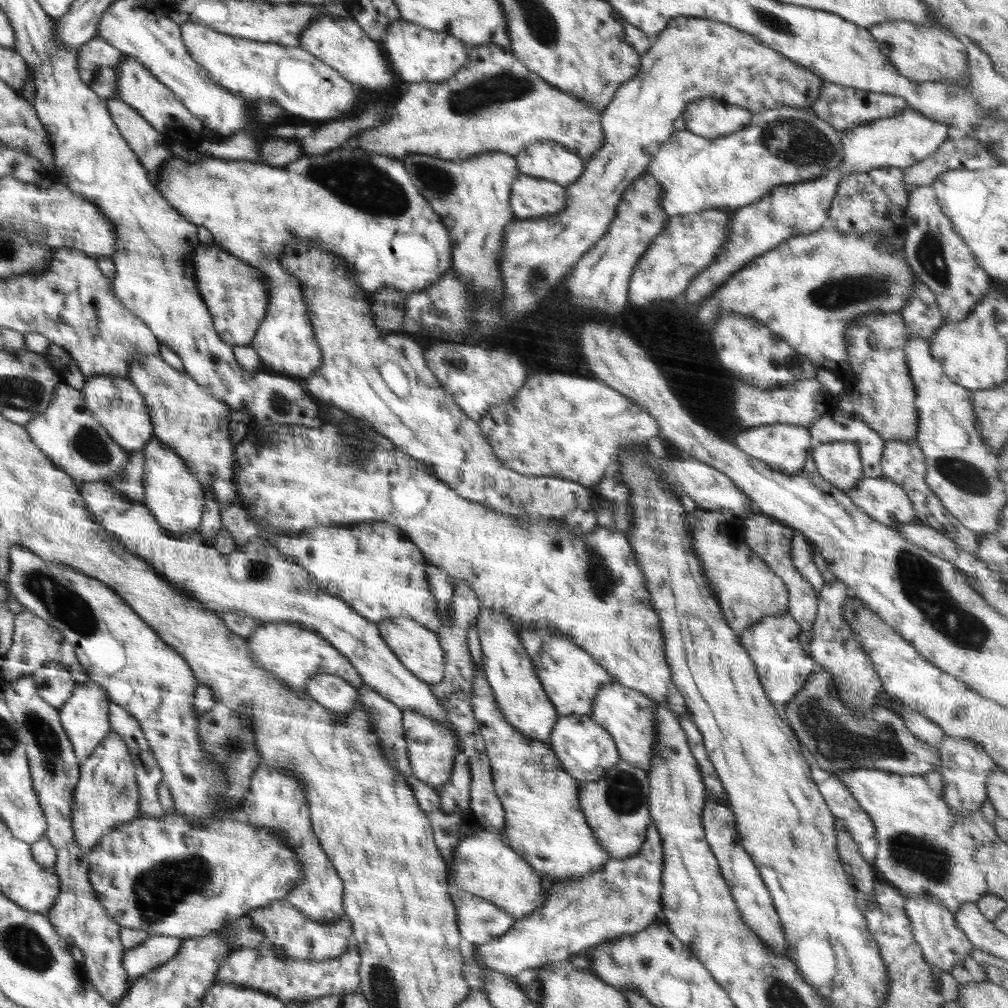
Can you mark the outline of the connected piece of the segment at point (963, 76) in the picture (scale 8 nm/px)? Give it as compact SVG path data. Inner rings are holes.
M906 21L884 22L870 26L868 30L876 39L878 50L889 58L902 76L914 82L956 81L961 85L967 85L969 74L966 47L956 37L948 36L937 28Z

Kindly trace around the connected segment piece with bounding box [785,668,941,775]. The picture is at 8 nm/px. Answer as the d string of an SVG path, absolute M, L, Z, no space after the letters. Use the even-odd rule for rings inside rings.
M817 668L809 675L802 690L785 705L791 729L822 770L836 774L846 769L865 768L901 775L923 775L940 768L938 748L916 738L894 711L875 704L865 714L852 714L837 694L834 677Z

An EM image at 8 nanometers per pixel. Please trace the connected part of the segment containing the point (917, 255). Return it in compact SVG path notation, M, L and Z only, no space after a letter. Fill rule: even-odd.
M931 185L917 186L909 192L905 214L909 223L904 232L903 254L913 274L934 293L944 321L958 322L965 319L973 306L985 297L989 286L995 282L994 278L976 262L972 249L953 229L950 219L942 212Z

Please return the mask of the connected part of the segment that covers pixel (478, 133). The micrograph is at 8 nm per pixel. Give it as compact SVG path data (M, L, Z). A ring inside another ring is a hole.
M486 43L470 46L465 65L453 77L436 82L409 83L393 109L392 116L378 126L367 128L354 136L368 155L382 154L390 159L406 158L408 154L426 154L448 161L462 161L476 154L490 152L516 155L537 142L552 141L572 150L580 159L591 158L604 142L599 112L587 102L548 84L528 70L508 49Z

